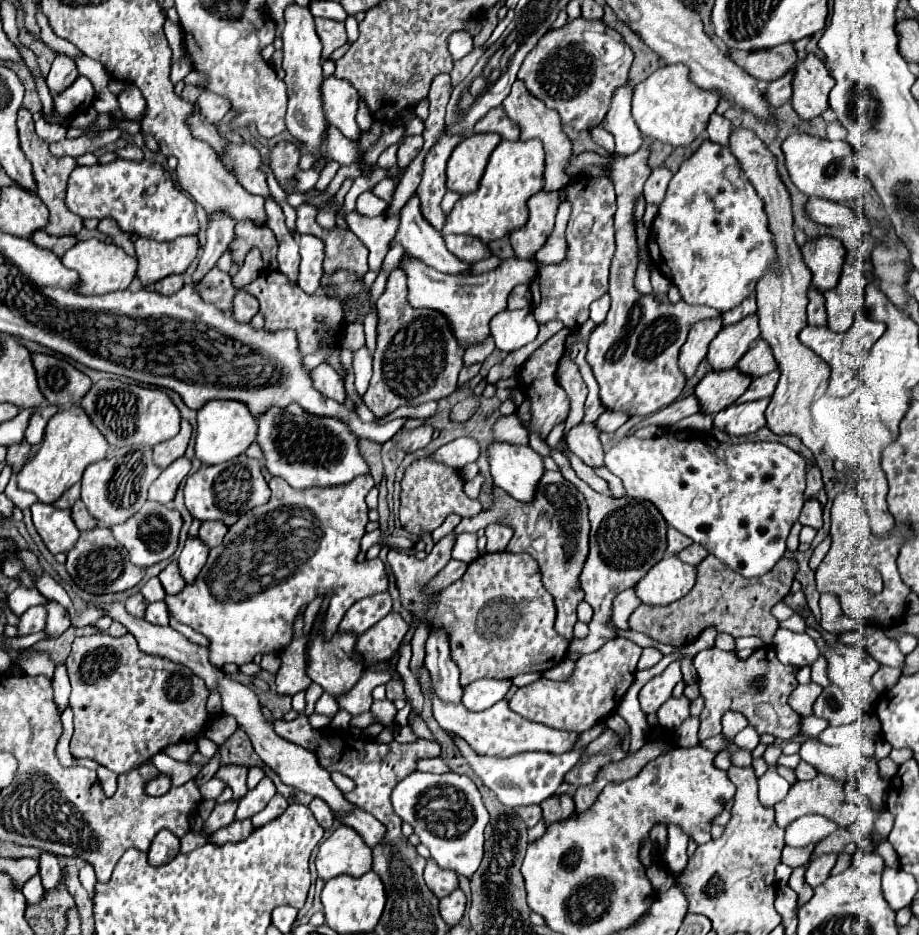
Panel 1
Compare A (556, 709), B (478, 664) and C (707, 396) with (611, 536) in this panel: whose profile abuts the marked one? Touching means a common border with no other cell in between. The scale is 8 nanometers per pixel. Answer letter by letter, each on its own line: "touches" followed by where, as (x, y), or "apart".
A: touches (598, 648)
B: touches (566, 648)
C: apart

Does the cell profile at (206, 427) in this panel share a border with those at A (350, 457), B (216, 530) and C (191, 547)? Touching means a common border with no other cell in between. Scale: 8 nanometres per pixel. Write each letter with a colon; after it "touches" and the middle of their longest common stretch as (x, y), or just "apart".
A: touches (256, 427)
B: apart
C: apart

